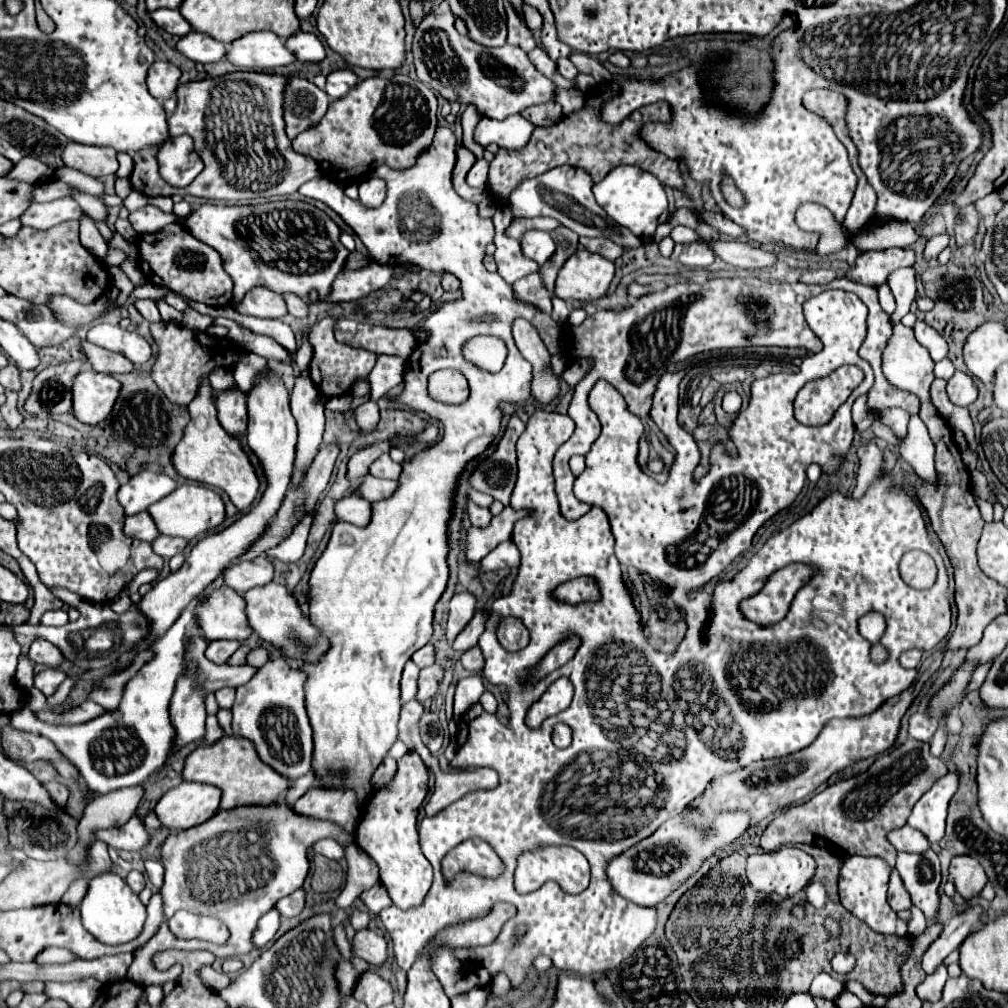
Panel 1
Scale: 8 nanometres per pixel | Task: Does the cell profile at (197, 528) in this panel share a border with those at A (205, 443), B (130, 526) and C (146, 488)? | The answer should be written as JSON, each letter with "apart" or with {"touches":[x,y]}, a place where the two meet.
{"A":{"touches":[199,483]},"B":{"touches":[153,521]},"C":{"touches":[162,497]}}

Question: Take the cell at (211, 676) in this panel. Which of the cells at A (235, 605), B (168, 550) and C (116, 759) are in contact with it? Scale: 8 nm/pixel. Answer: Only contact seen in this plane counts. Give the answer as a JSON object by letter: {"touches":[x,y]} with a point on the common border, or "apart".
{"A":{"touches":[201,633]},"B":"apart","C":{"touches":[172,697]}}

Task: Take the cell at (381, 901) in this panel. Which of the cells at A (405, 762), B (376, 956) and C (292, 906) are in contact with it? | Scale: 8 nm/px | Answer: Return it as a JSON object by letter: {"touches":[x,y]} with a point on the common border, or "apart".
{"A":{"touches":[386,892]},"B":"apart","C":"apart"}

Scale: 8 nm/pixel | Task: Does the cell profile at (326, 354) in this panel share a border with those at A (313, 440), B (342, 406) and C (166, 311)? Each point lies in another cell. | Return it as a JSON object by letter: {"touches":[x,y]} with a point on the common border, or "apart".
{"A":{"touches":[313,382]},"B":{"touches":[338,395]},"C":"apart"}

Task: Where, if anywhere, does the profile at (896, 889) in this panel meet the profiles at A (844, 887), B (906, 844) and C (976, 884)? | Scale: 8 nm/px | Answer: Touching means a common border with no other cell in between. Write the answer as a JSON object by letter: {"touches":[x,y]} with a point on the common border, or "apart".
{"A":{"touches":[887,893]},"B":"apart","C":"apart"}

